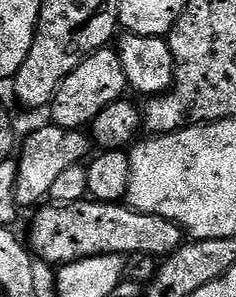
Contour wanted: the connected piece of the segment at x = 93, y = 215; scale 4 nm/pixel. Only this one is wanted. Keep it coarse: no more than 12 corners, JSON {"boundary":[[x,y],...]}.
{"boundary":[[126,202],[43,205],[29,247],[52,265],[153,255],[178,223]]}

